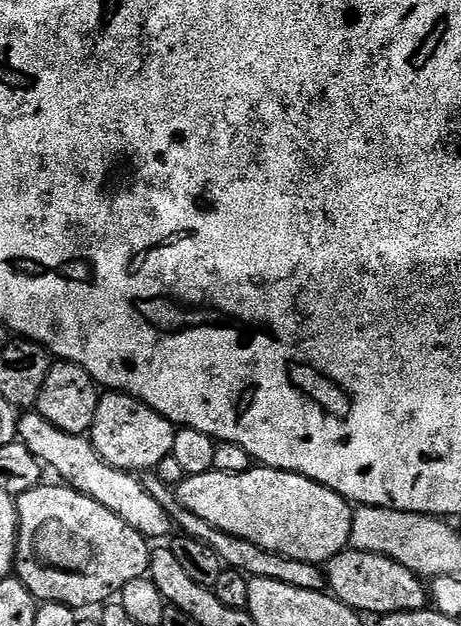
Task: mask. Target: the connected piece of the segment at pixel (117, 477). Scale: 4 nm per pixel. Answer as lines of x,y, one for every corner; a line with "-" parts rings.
38,412
24,413
19,419
18,441
29,448
44,467
56,470
62,481
85,496
105,504
109,512
121,516
133,528
137,528
144,538
154,540
163,538
173,530
169,516
164,517
159,506
144,493
140,479
134,473
115,470
110,466
98,450
91,445
90,437
70,434
57,428
49,420
45,420

